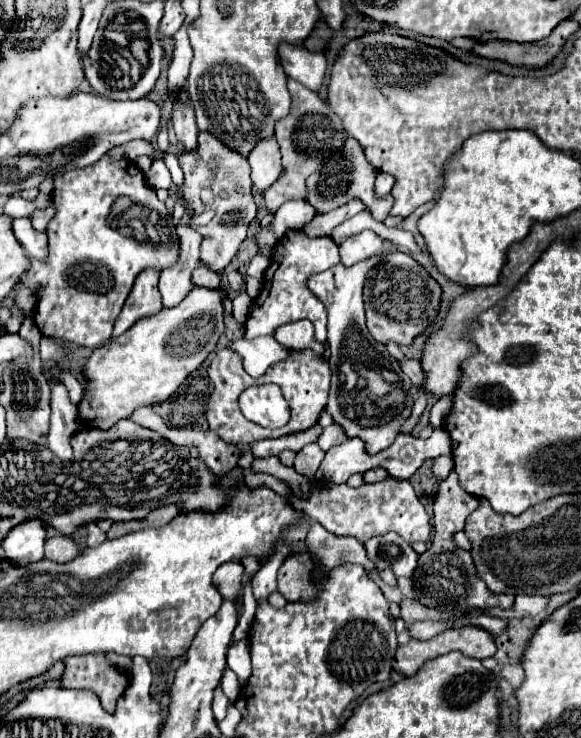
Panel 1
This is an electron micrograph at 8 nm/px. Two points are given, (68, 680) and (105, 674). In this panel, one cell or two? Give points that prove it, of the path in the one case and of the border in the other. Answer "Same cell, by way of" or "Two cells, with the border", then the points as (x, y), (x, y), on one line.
Same cell, by way of (101, 680)

